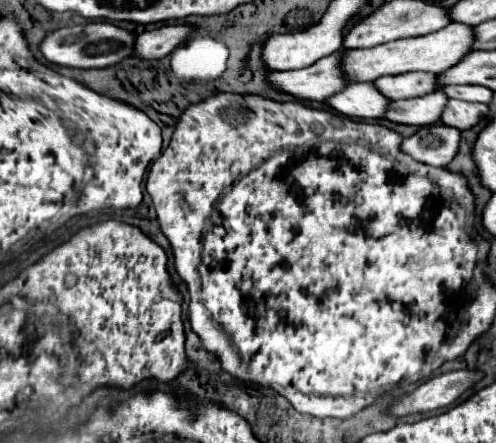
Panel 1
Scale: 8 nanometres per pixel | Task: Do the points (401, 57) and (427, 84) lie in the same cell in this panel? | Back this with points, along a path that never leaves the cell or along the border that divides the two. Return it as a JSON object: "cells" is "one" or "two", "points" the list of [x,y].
{"cells":"two","points":[[373,82],[375,82],[375,79],[380,79],[385,75],[395,76],[420,71],[426,71],[428,74],[435,74],[436,76]]}

